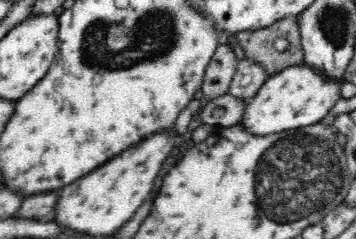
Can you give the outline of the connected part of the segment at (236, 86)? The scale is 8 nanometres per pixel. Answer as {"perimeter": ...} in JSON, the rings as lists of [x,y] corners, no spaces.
{"perimeter":[[[245,57],[237,63],[234,78],[226,95],[234,96],[238,100],[252,99],[267,79],[264,68]]]}

